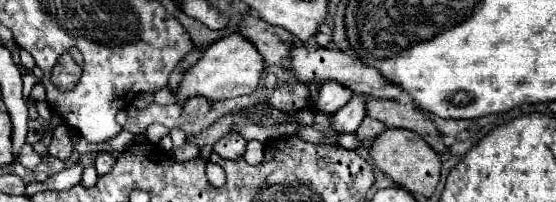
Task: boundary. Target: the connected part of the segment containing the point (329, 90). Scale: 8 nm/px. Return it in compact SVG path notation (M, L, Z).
M329 81L323 83L315 101L315 109L325 115L333 115L337 109L341 109L349 99L353 97L353 93L349 91L349 87L341 87L341 83L337 81Z

